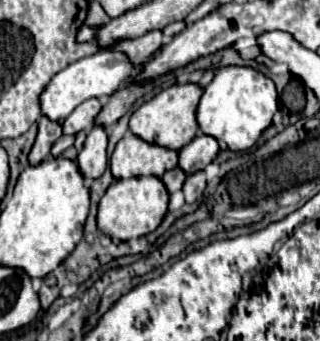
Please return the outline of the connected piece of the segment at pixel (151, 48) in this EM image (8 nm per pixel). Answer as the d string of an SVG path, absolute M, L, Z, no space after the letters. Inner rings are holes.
M149 31L149 35L141 35L141 39L121 39L113 47L113 51L121 51L129 57L131 65L141 65L143 61L151 59L163 45L161 31Z

